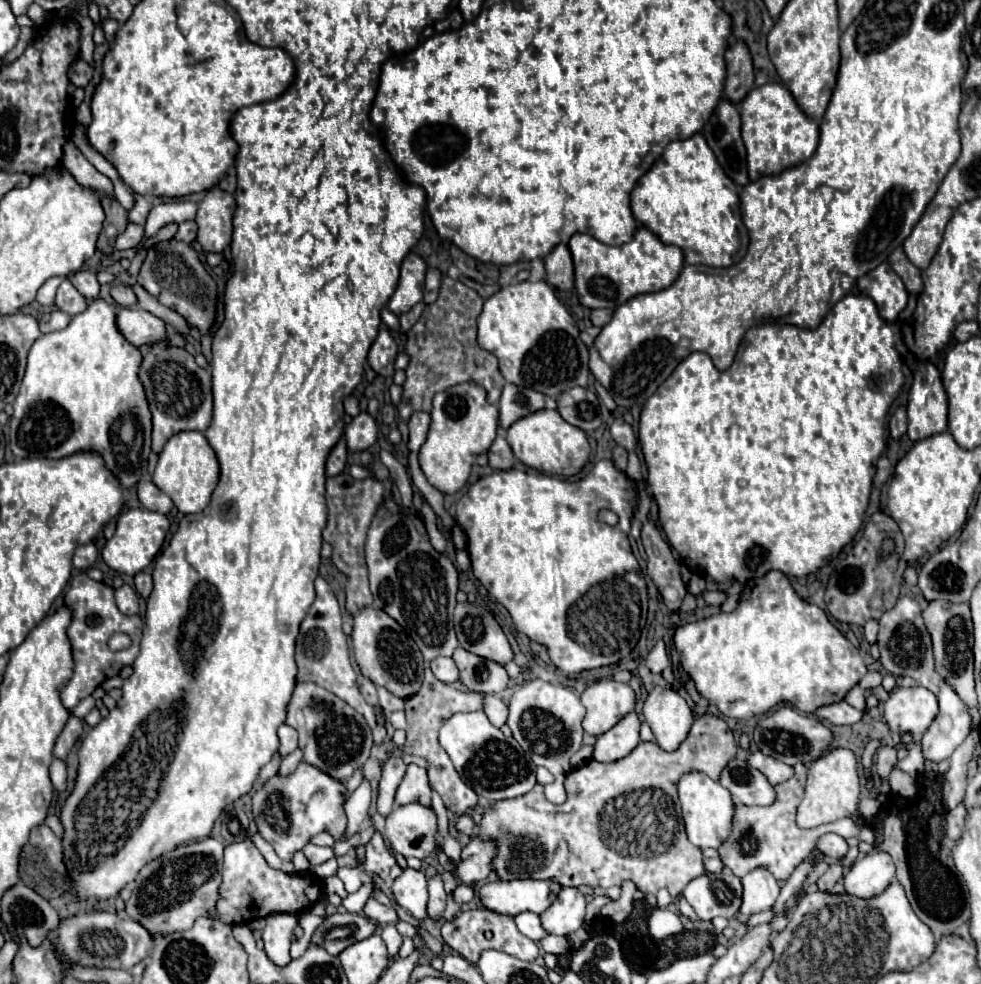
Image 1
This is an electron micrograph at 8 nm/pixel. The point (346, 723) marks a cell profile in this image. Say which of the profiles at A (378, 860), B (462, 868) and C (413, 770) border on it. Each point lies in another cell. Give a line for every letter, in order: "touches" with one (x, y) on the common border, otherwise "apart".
A: apart
B: apart
C: apart

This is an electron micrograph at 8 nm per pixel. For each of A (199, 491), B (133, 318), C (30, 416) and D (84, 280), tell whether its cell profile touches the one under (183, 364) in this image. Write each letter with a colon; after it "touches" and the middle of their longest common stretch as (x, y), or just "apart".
A: touches (178, 433)
B: touches (157, 343)
C: touches (148, 402)
D: apart

